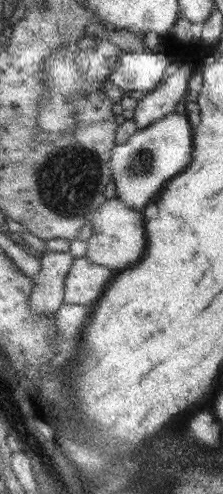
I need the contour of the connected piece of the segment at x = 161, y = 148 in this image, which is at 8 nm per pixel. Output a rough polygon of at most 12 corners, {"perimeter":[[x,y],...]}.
{"perimeter":[[185,111],[115,145],[123,204],[143,212],[192,163]]}

